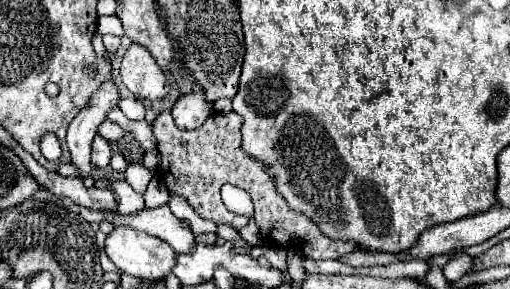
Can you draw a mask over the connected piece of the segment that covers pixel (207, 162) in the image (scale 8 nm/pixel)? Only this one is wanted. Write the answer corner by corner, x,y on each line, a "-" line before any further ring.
170,112
158,114
156,120
152,122
152,130
158,140
156,148
162,158
158,170
168,192
184,198
202,218
212,220
214,224
228,224
240,230
242,224
248,224
248,218
230,212
220,198
220,188
222,184
228,182
238,188
244,188
250,194
254,204
254,220
264,244
288,248
292,240
300,246
304,256
312,260
340,258
346,252
358,250
358,244
354,242
342,242
324,236
310,218
306,218
302,212
294,212
286,204
286,200
282,200
282,196
276,192
274,178
268,174
268,166
262,162
258,164
256,158
246,156
246,152
242,150
240,128
242,128
242,116
236,112
228,112
228,114
214,112
206,120
206,124
196,130
180,130
174,124

